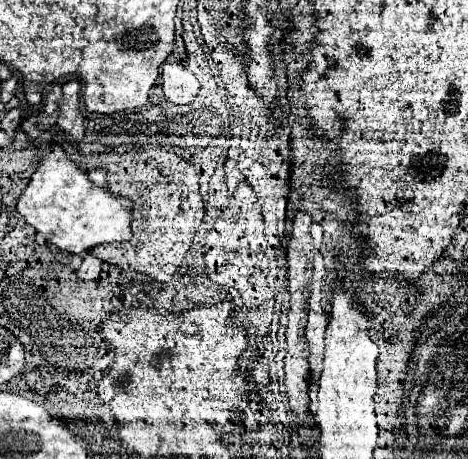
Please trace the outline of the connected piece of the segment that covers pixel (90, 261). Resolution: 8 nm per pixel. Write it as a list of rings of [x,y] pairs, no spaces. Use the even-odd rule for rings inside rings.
[[[86,254],[86,258],[82,260],[82,266],[78,268],[76,274],[80,280],[96,280],[100,276],[100,270],[102,270],[100,266],[102,266],[102,262],[96,256]]]

